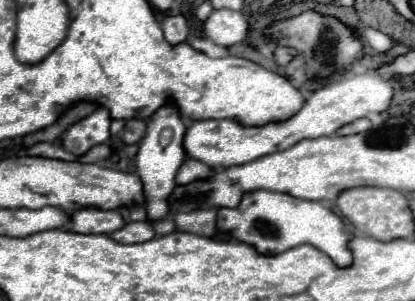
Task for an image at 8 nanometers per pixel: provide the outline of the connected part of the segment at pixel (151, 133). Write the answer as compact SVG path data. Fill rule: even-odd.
M162 106L148 122L148 128L146 128L146 136L140 140L140 150L138 150L138 156L136 156L136 174L140 176L142 180L142 186L144 186L144 208L148 212L148 220L154 222L154 220L164 220L168 214L170 214L170 196L174 192L174 178L176 178L176 172L178 168L182 166L184 158L186 158L186 152L182 148L182 140L184 140L184 132L186 132L186 126L178 114L178 110L174 106ZM164 128L172 128L174 134L172 134L172 140L168 146L160 146L160 132Z

